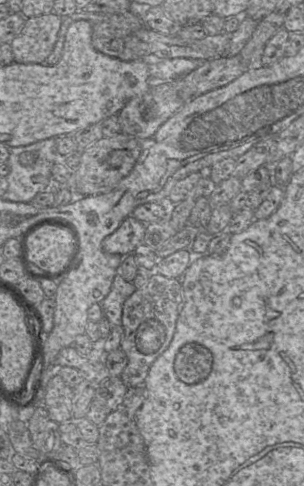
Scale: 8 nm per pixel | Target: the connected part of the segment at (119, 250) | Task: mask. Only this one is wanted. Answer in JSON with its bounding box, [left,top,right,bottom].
[102,216,146,256]

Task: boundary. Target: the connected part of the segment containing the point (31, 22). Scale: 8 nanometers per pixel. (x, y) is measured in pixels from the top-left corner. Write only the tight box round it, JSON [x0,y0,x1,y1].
[10,13,63,63]

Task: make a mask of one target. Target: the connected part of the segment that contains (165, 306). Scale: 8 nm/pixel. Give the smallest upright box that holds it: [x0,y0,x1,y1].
[120,272,183,388]

